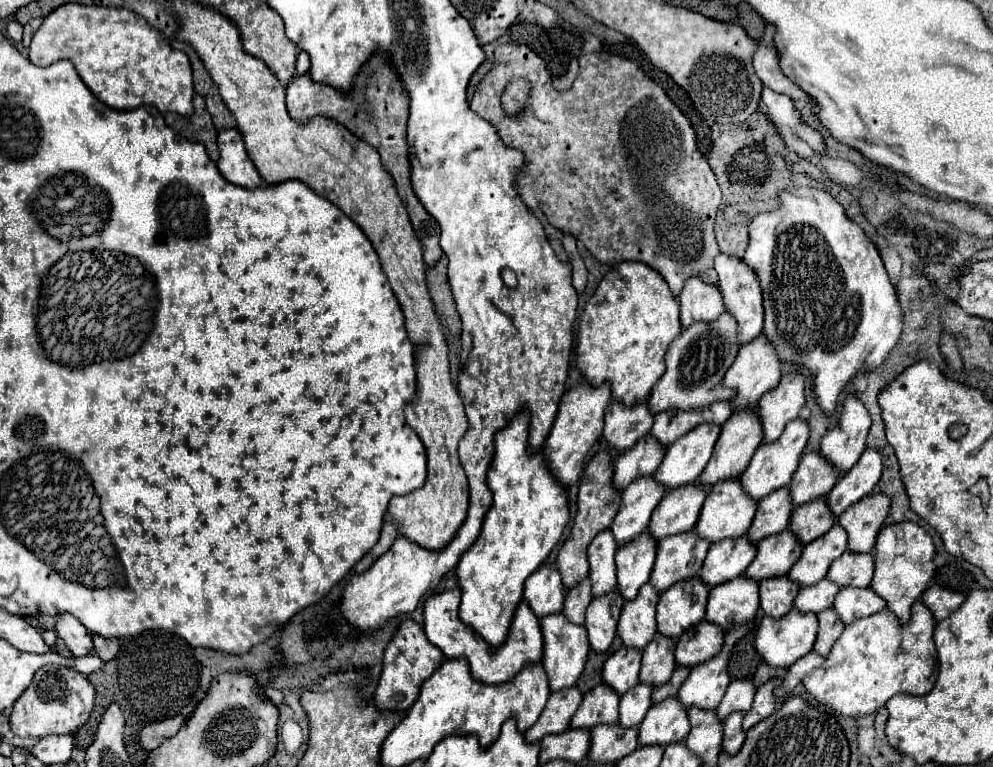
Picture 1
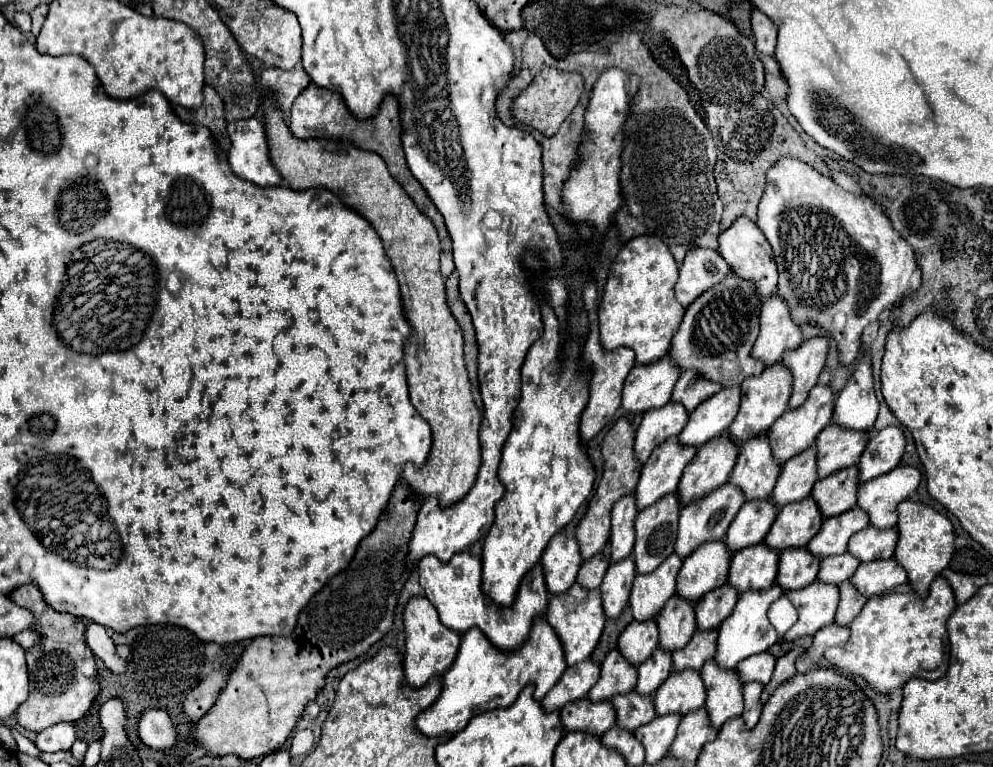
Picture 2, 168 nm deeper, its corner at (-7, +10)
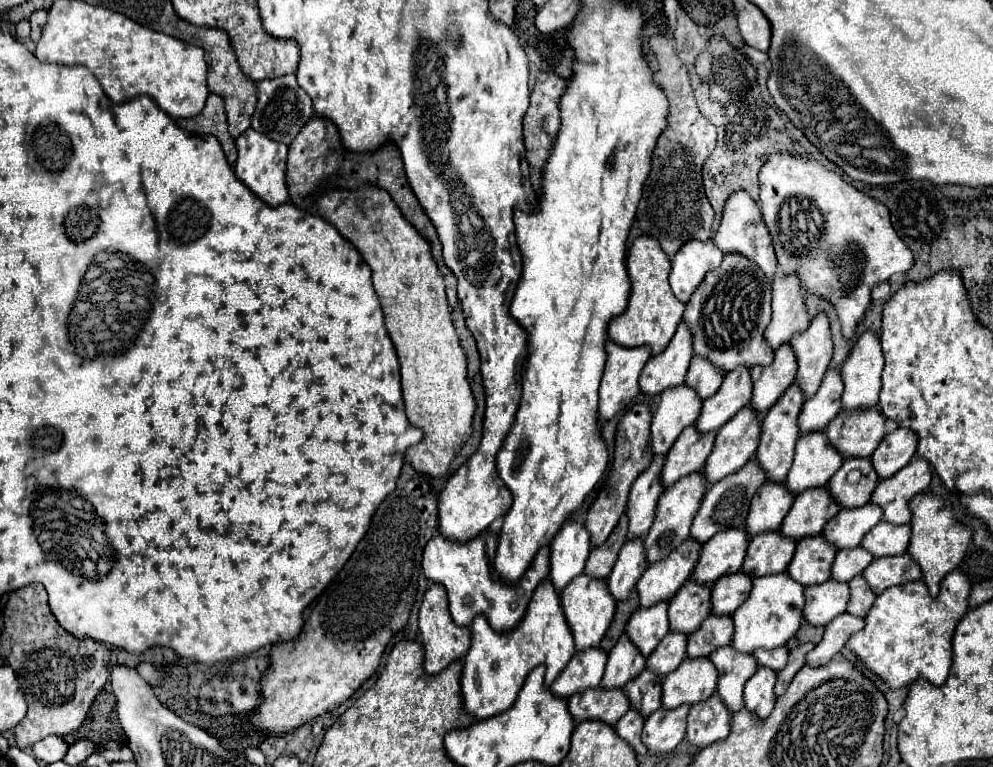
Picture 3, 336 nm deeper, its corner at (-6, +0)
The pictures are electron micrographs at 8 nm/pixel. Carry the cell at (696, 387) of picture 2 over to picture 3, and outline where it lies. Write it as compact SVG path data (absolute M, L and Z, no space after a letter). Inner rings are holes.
M693 355L685 383L691 385L701 395L701 399L707 399L713 393L717 393L717 389L723 383L723 377L725 373L719 367L715 367L707 357Z

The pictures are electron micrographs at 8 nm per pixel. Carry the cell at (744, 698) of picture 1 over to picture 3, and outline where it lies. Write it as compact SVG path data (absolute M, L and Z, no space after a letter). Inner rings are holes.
M785 645L777 647L777 649L757 649L753 653L757 657L757 663L761 667L769 667L769 669L777 669L781 671L787 665L787 657L789 657L789 649Z

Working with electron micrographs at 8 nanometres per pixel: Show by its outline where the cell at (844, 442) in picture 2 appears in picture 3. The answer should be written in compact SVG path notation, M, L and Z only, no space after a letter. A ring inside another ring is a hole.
M875 407L843 409L827 427L827 437L843 457L869 457L885 435L885 417Z

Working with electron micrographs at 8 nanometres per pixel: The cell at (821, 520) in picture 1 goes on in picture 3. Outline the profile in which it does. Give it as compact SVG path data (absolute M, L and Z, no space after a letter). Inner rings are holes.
M847 457L831 477L829 491L843 507L861 507L871 499L879 475L867 457Z

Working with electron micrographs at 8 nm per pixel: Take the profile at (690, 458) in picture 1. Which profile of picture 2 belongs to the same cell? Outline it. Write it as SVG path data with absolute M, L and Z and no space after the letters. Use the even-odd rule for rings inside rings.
M740 387L722 389L714 399L706 399L694 415L690 415L686 427L678 435L680 445L684 447L702 447L708 441L722 437L724 431L730 427L738 413L740 405Z

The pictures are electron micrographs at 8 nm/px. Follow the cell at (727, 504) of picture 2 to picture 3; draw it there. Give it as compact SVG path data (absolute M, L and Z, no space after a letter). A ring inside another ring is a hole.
M749 459L739 471L731 473L729 477L723 477L721 481L713 483L703 501L701 501L701 507L693 519L693 525L691 525L691 537L697 539L699 543L707 543L715 533L723 531L723 529L729 529L729 527L739 527L745 523L747 519L747 513L749 513L749 503L755 495L755 491L765 483L765 471L757 465L757 459Z

